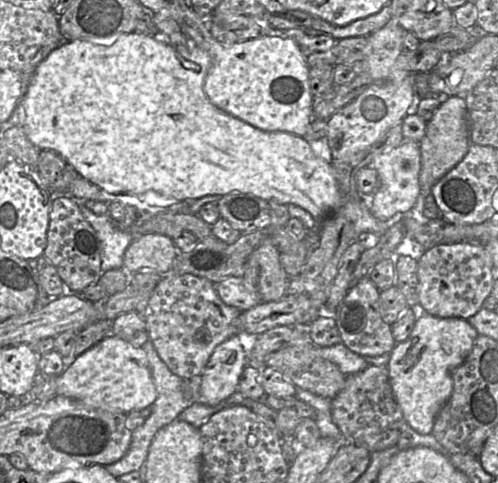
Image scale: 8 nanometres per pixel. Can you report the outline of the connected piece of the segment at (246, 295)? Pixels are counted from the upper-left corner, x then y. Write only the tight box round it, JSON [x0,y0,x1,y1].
[216,276,261,312]

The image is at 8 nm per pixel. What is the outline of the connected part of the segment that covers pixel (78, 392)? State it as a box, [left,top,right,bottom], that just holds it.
[57,335,157,414]

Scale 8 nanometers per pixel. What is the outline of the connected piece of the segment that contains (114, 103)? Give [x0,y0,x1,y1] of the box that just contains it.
[22,32,342,229]

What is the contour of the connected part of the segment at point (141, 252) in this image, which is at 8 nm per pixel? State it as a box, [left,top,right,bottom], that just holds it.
[123,233,178,275]

